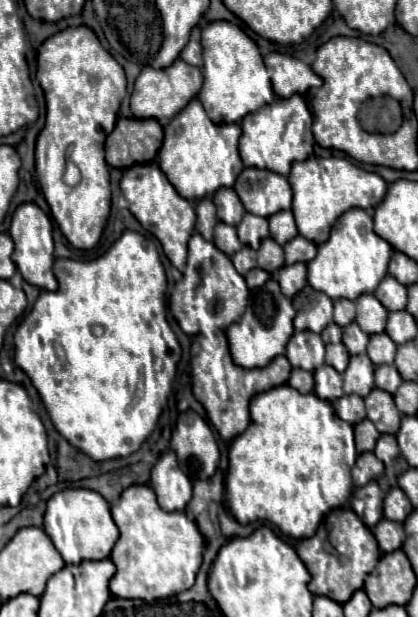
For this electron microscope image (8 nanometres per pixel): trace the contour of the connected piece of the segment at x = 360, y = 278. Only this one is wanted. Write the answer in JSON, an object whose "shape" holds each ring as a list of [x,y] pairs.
{"shape":[[[351,208],[343,216],[339,216],[339,220],[331,228],[329,240],[319,246],[315,260],[307,264],[307,282],[333,300],[357,300],[361,294],[373,292],[379,280],[383,280],[391,254],[391,244],[375,234],[373,218],[363,208]]]}

